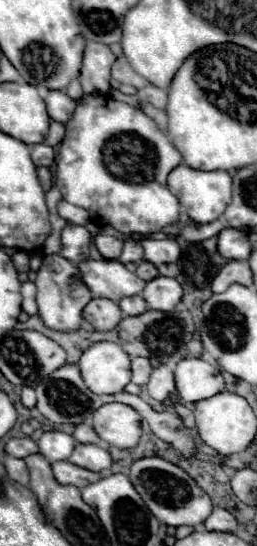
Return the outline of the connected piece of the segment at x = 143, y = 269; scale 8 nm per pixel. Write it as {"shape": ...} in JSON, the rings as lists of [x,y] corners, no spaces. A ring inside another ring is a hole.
{"shape":[[[141,261],[141,263],[137,265],[137,275],[139,275],[141,279],[145,279],[145,281],[151,281],[151,279],[155,279],[155,277],[159,275],[159,271],[157,271],[157,267],[155,267],[153,263]]]}

